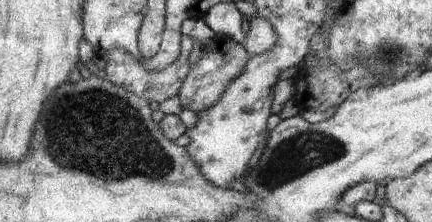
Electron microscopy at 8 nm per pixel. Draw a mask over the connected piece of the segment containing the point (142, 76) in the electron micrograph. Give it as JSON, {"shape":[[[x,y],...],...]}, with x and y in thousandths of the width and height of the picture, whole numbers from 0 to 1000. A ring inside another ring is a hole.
{"shape":[[[419,153],[417,243],[405,270],[405,284],[396,284],[396,293],[380,302],[377,320],[340,320],[340,311],[331,311],[331,302],[326,302],[326,293],[303,257],[303,239],[294,239],[294,230],[266,212],[266,221],[250,230],[243,252],[248,284],[248,365],[280,387],[285,401],[294,401],[299,419],[308,419],[308,428],[317,428],[317,437],[329,437],[331,455],[340,455],[340,464],[375,464],[377,455],[410,428],[414,401],[419,401],[419,383],[424,383],[424,365],[433,356],[440,315],[435,266],[444,221],[447,171],[433,153]]]}

